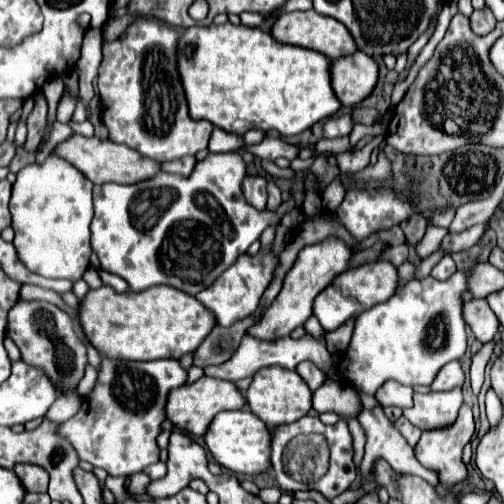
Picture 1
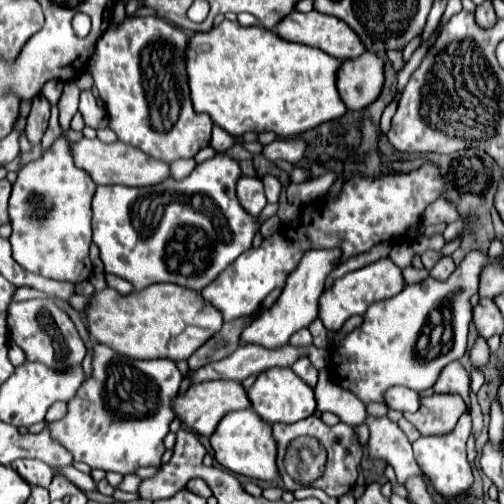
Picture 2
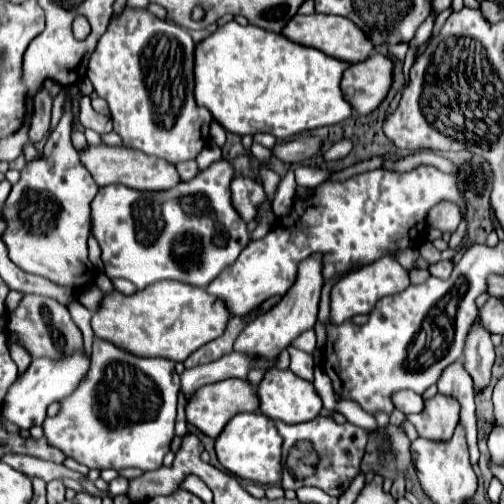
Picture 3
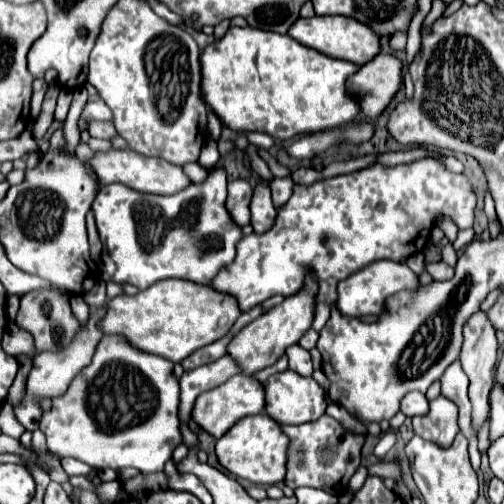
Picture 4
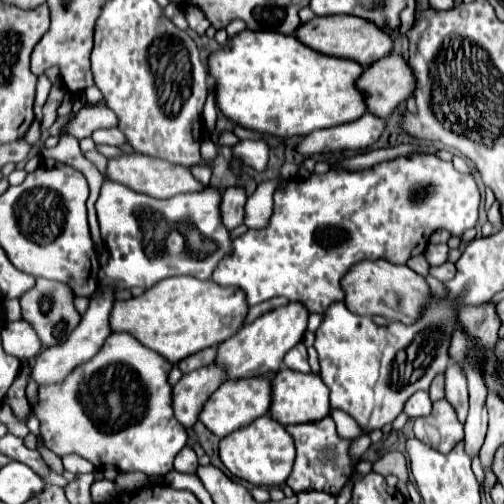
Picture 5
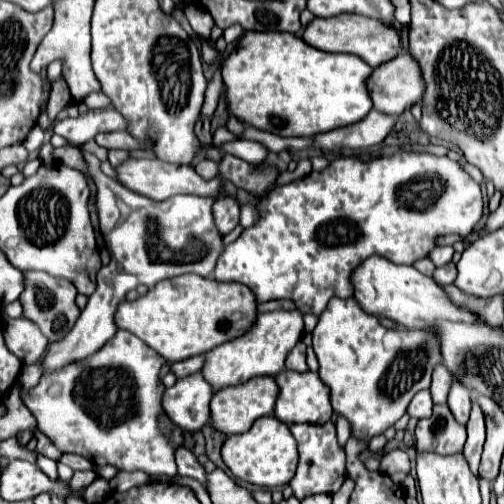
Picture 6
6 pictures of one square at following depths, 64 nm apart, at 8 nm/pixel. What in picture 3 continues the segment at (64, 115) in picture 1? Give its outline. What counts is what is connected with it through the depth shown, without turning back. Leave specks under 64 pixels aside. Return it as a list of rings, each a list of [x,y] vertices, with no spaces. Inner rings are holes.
[[[70,86],[64,114],[56,130],[48,136],[44,154],[28,162],[20,172],[20,180],[12,186],[2,210],[2,218],[8,224],[2,240],[8,246],[10,260],[24,272],[82,290],[96,278],[97,269],[88,258],[86,242],[90,236],[90,202],[98,192],[98,184],[80,164],[78,152],[70,142],[72,102],[76,96],[78,88]]]

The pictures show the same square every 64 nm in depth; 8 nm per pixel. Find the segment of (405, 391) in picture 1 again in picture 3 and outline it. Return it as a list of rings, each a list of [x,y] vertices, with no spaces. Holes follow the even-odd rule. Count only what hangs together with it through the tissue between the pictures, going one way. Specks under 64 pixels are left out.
[[[404,390],[404,392],[394,392],[392,394],[392,402],[394,408],[404,412],[404,414],[414,414],[414,412],[422,412],[424,408],[424,400],[420,394],[412,392],[412,390]]]

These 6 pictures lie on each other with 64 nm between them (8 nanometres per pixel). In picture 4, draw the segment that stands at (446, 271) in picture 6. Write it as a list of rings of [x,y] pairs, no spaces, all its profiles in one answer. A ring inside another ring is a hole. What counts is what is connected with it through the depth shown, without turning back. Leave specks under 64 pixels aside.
[[[444,260],[428,264],[428,266],[426,266],[426,272],[428,272],[434,280],[450,280],[450,278],[454,276],[454,268],[448,266]]]

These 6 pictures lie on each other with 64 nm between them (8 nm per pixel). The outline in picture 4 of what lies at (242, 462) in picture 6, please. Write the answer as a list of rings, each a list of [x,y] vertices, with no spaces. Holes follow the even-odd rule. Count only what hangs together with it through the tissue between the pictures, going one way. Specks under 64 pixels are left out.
[[[266,412],[244,416],[240,418],[218,442],[216,442],[216,456],[218,462],[234,476],[250,480],[254,484],[272,486],[280,484],[286,474],[286,450],[288,450],[288,436],[280,430],[280,424],[274,422]]]

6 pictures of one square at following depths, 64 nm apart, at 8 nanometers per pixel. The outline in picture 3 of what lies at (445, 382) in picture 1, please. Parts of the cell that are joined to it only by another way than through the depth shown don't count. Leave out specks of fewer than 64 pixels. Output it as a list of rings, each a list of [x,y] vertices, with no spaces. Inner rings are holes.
[[[454,362],[450,364],[440,380],[438,380],[438,392],[446,394],[446,396],[454,396],[458,398],[458,402],[462,404],[462,412],[460,412],[460,422],[466,428],[466,440],[472,466],[476,466],[479,461],[480,452],[478,448],[478,431],[477,422],[474,418],[476,412],[476,404],[474,404],[474,390],[472,390],[472,378],[468,376],[468,372],[464,370],[462,362]]]

